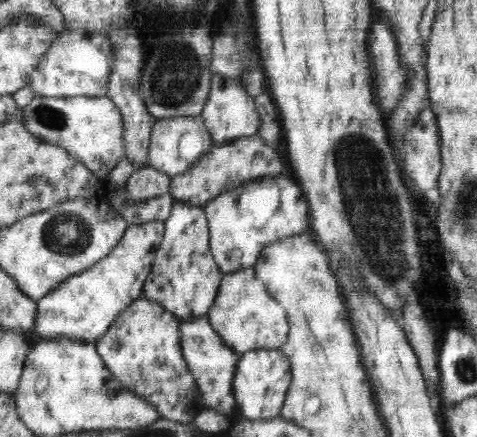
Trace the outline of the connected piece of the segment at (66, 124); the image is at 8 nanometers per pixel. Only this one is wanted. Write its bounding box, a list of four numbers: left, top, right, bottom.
[19,95,125,179]

